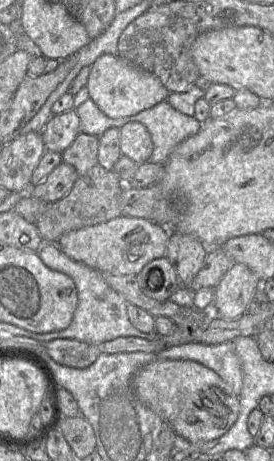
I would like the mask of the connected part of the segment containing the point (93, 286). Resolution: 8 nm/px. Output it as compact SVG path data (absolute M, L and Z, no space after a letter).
M44 242L43 245L38 250L38 256L40 257L42 262L51 270L69 276L73 280L78 292L78 305L75 310L73 320L66 329L61 331L54 331L59 332L59 335L61 336L57 338L73 339L93 345L99 345L101 343L112 341L120 337L154 339L158 336L162 336L158 335L157 333L142 333L131 324L127 312L128 303L106 283L102 276L102 273L100 273L99 271L70 259L61 251L61 249L55 243Z

